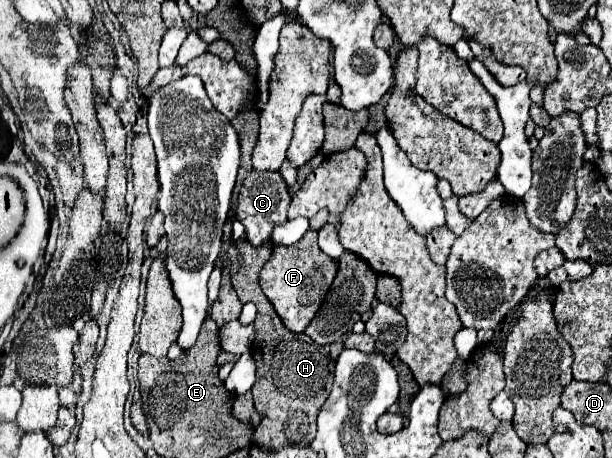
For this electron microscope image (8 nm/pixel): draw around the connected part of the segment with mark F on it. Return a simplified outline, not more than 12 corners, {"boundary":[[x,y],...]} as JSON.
{"boundary":[[309,229],[273,247],[259,273],[285,327],[303,333],[317,315],[337,261]]}

